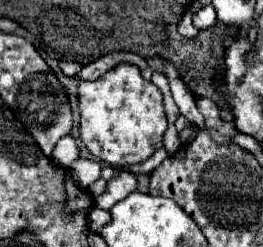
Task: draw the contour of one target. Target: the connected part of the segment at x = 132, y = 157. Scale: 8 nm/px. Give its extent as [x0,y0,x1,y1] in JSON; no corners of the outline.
[77,63,167,167]

